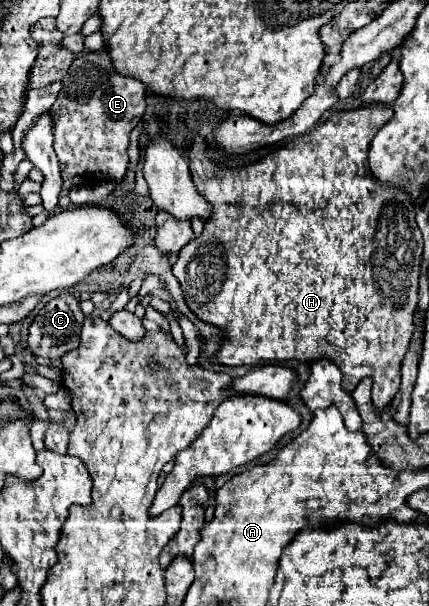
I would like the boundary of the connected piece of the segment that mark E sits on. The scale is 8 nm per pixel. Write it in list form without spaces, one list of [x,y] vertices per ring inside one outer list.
[[[105,48],[99,52],[85,52],[77,56],[69,66],[67,76],[63,78],[63,88],[51,112],[55,118],[53,146],[61,164],[63,188],[71,190],[77,186],[97,186],[101,182],[121,182],[129,164],[129,132],[137,126],[145,112],[145,84],[141,84],[141,80],[133,80],[131,76],[117,76],[109,64],[109,52],[105,52]]]

